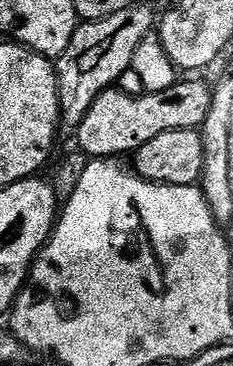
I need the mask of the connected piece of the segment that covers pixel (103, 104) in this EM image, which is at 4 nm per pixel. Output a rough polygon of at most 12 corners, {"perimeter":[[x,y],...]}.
{"perimeter":[[213,87],[101,94],[77,126],[90,159],[132,156],[159,133],[200,129]]}

